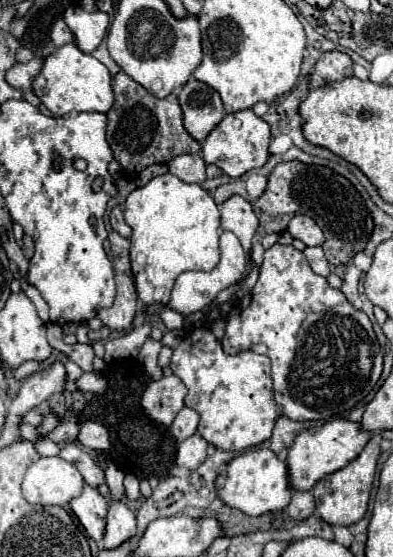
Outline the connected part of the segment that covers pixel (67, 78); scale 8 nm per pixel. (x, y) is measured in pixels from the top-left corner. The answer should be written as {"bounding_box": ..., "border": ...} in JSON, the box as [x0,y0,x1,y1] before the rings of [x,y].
{"bounding_box":[33,44,115,116],"border":[[[65,44],[47,58],[41,74],[33,80],[33,92],[41,98],[43,106],[55,116],[65,116],[69,112],[105,114],[115,104],[109,70],[91,54],[83,54],[75,44]]]}

